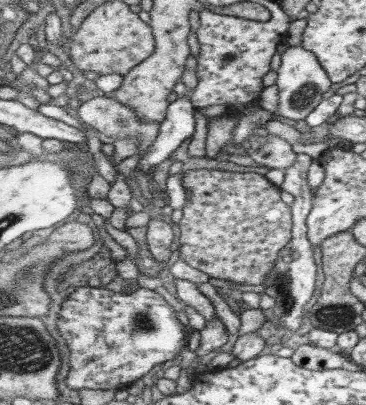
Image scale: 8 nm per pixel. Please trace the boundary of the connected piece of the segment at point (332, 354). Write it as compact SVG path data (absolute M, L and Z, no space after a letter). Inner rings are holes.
M311 344L301 345L290 359L298 367L313 372L341 368L346 360L334 349L321 348Z

